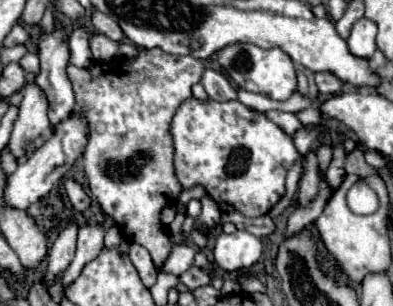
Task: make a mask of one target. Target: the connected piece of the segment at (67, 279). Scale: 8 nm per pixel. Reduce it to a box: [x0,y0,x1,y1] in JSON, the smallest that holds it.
[60,223,106,287]

